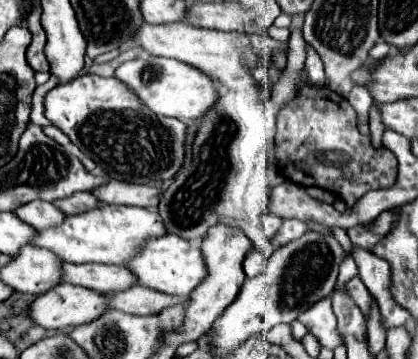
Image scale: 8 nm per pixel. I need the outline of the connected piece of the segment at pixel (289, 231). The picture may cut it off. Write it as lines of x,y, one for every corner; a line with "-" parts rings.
282,219
282,227
280,227
278,235
274,237
272,245
274,247
286,245
286,241
294,241
294,239
302,237
304,231
308,231
308,227
300,219

